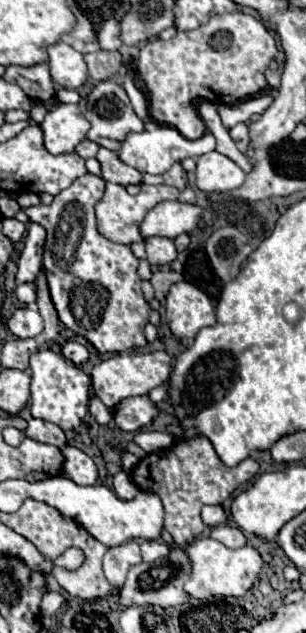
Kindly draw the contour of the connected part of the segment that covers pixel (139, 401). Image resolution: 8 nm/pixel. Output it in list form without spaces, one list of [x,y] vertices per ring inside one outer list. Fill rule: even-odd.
[[[135,396],[121,400],[121,404],[111,410],[111,416],[121,430],[137,432],[157,416],[157,408],[147,396]]]

